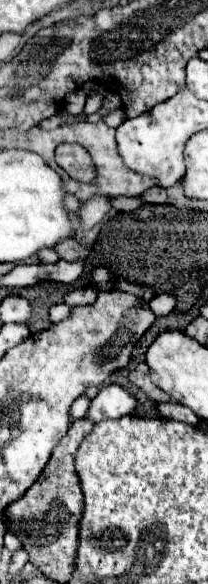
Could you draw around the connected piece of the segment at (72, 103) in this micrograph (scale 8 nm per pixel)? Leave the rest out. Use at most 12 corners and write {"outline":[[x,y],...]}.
{"outline":[[81,88],[65,96],[65,110],[81,114],[85,92]]}

